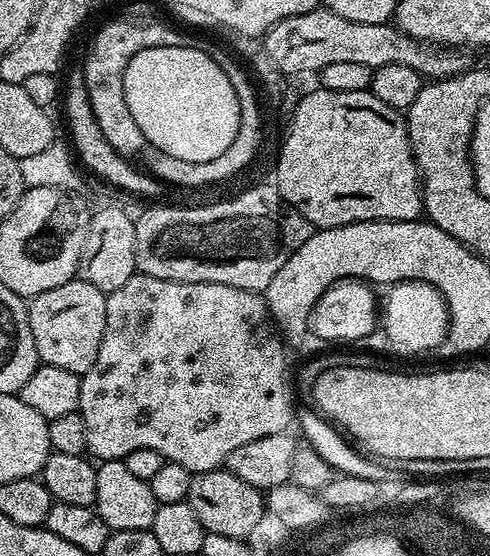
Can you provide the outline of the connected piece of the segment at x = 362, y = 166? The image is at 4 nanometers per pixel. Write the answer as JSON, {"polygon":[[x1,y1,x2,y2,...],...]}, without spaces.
{"polygon":[[313,88,313,93,305,92,298,107,291,113,292,126,284,137,284,146,280,149,280,158,276,161,276,178,274,184,280,190,287,205,300,205,300,213,317,230,338,228,339,225,362,223,363,221,415,221,425,212,422,196,421,176,417,172,416,160,412,156,412,145,408,141,406,117,401,110,386,107,382,99,378,99,368,89,362,91,330,91]]}

